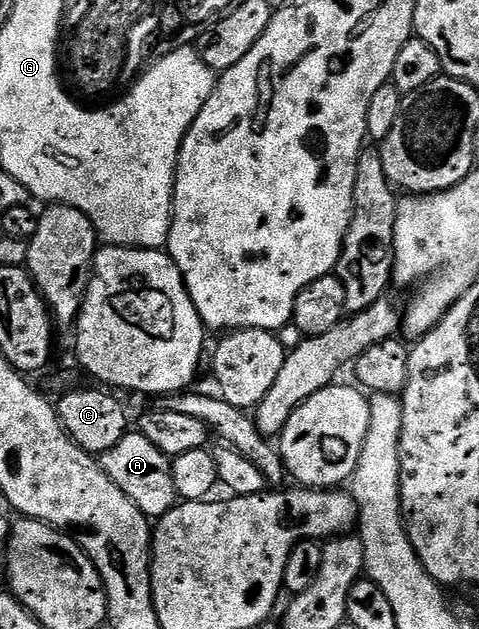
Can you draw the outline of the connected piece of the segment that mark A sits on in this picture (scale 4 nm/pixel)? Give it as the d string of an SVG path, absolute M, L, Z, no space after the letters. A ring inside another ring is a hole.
M138 432L125 434L124 439L118 445L110 448L105 454L99 455L98 461L106 472L106 476L110 476L110 480L114 480L114 484L118 484L118 488L122 488L122 492L126 492L126 496L130 496L130 500L134 500L136 507L149 520L163 518L164 515L172 511L173 506L177 505L178 499L172 475L172 459L167 458L162 452L158 452L158 448L154 448L154 444L150 444L150 440L146 440L146 436L142 436Z

